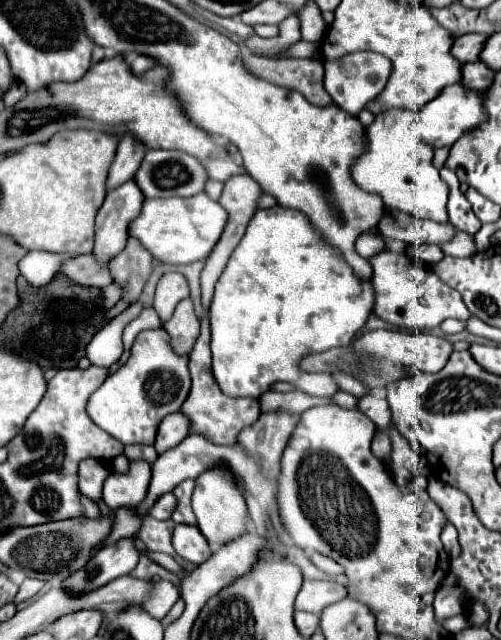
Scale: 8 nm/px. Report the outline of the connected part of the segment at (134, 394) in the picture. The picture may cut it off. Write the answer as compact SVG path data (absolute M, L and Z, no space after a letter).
M164 329L142 331L134 339L128 361L108 375L108 379L92 393L88 415L106 433L120 443L152 445L160 421L168 413L176 413L190 391L188 355L178 355L170 345L170 335Z

